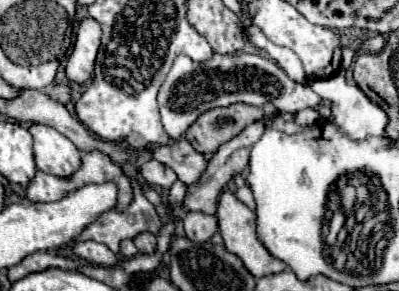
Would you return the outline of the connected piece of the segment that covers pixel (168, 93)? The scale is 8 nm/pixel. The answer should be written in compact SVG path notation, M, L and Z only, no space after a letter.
M240 51L232 55L214 53L206 61L194 61L188 55L178 55L158 93L162 125L172 139L184 135L186 129L204 111L214 107L228 107L232 103L248 103L254 107L262 107L264 103L272 103L279 113L296 113L314 105L321 116L328 119L330 106L322 106L320 102L321 98L308 85L292 81L276 61Z

